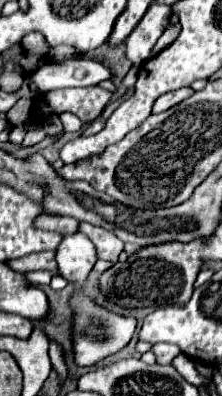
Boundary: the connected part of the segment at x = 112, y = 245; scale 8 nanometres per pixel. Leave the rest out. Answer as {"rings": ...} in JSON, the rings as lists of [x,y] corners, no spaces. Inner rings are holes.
{"rings":[[[80,222],[80,232],[84,232],[92,240],[100,260],[118,262],[118,256],[124,250],[124,244],[110,230],[104,230],[104,228],[88,224],[88,222]]]}

